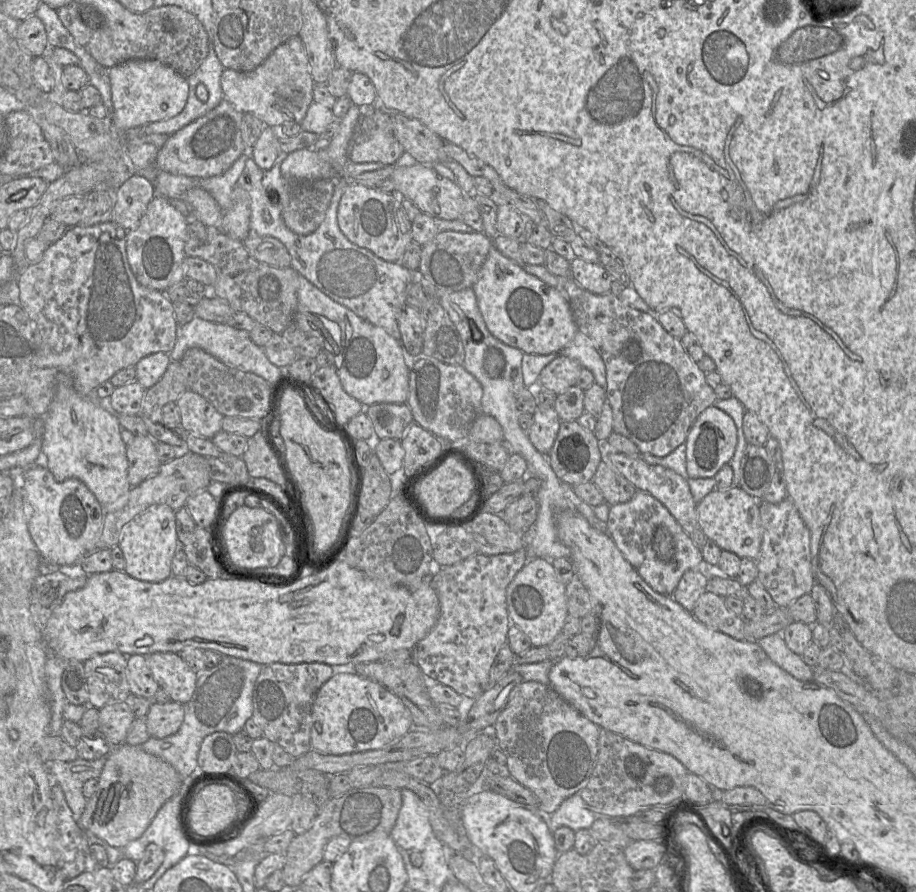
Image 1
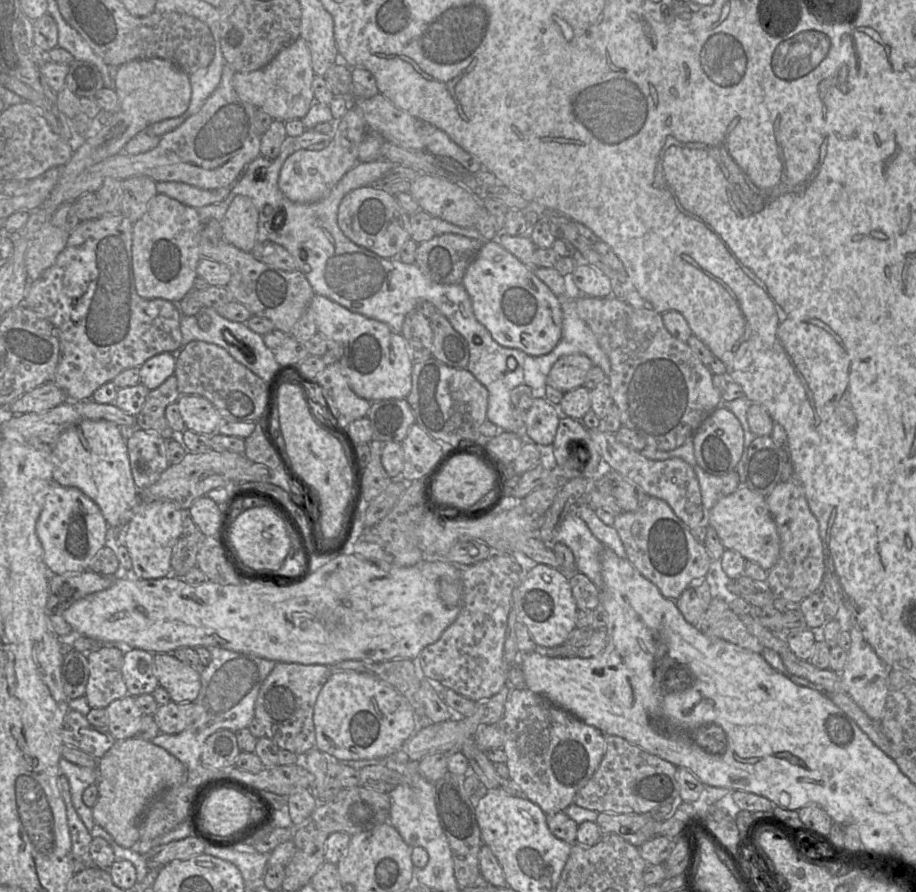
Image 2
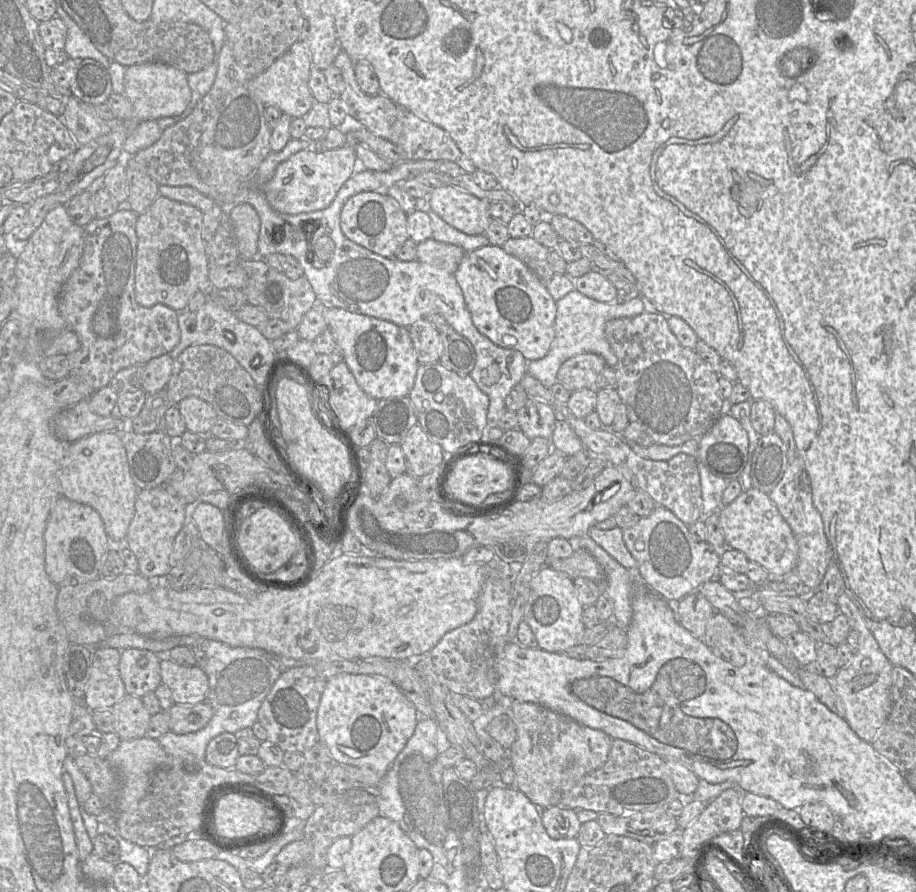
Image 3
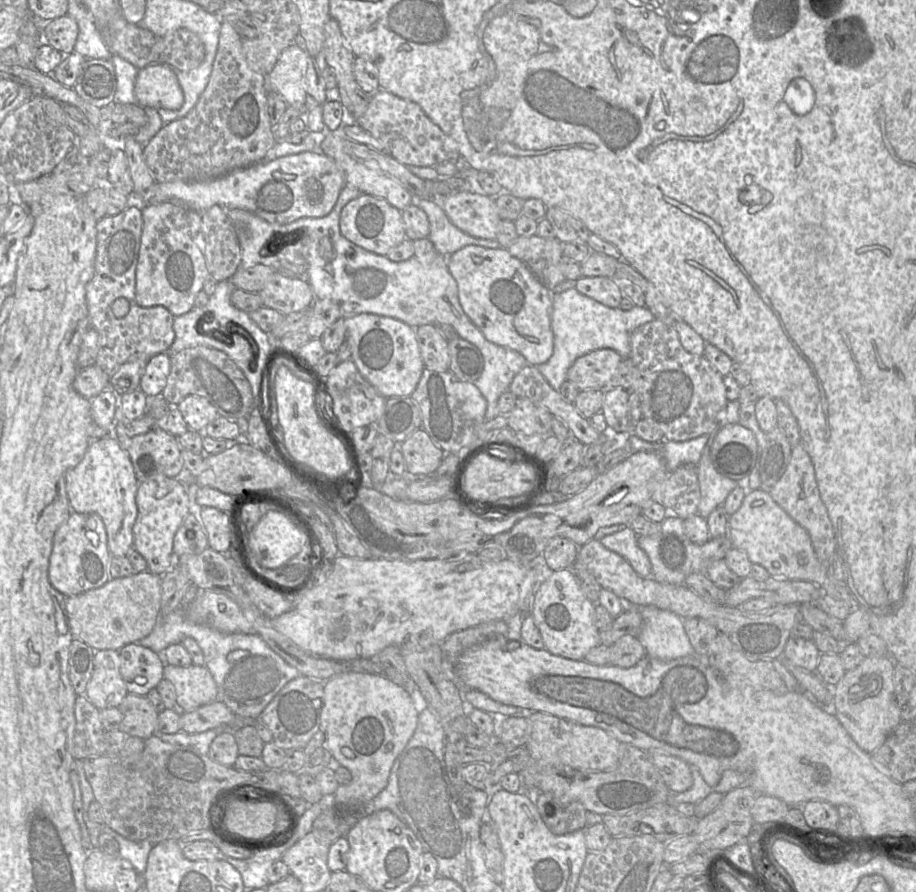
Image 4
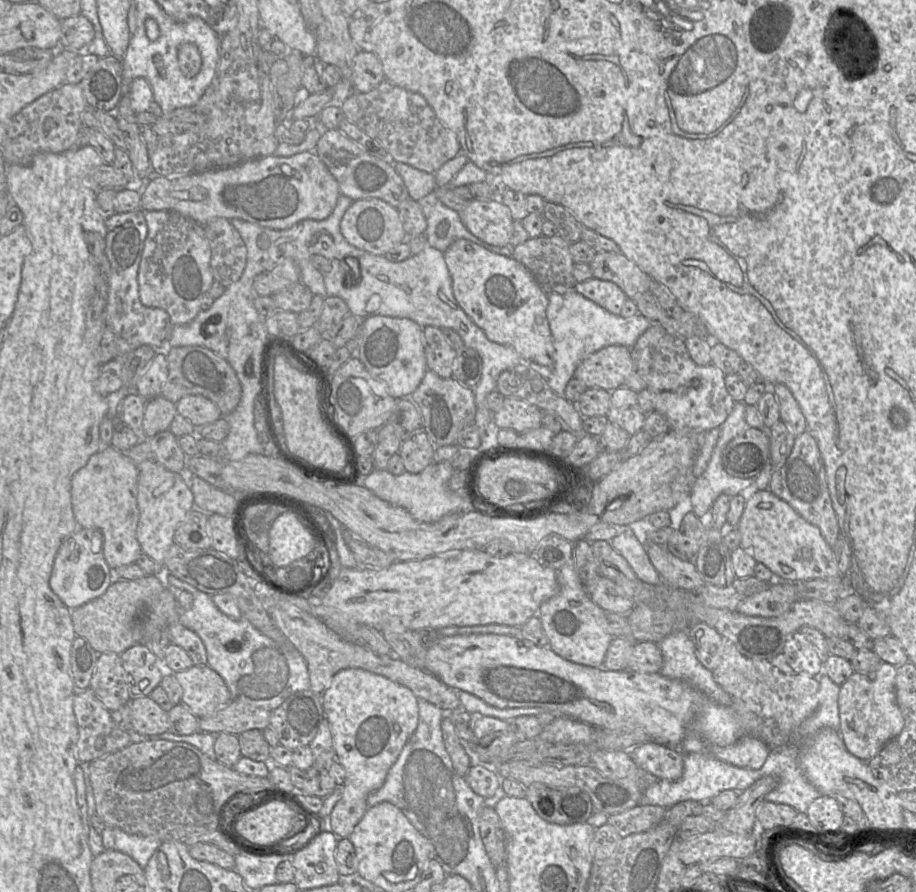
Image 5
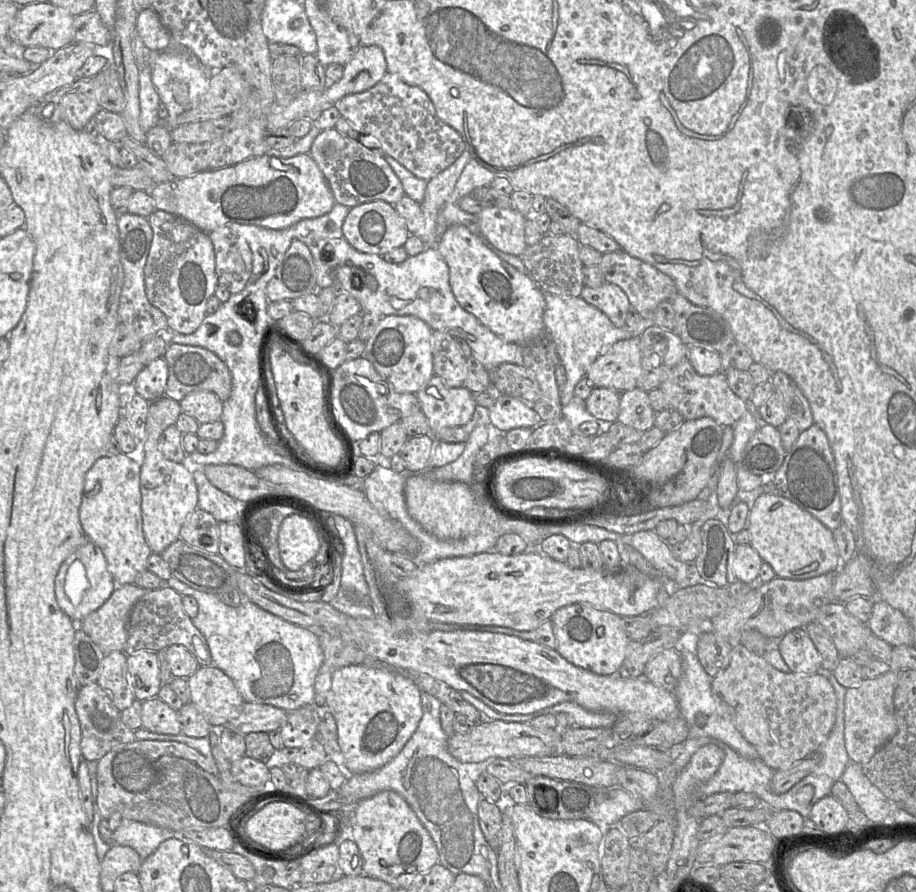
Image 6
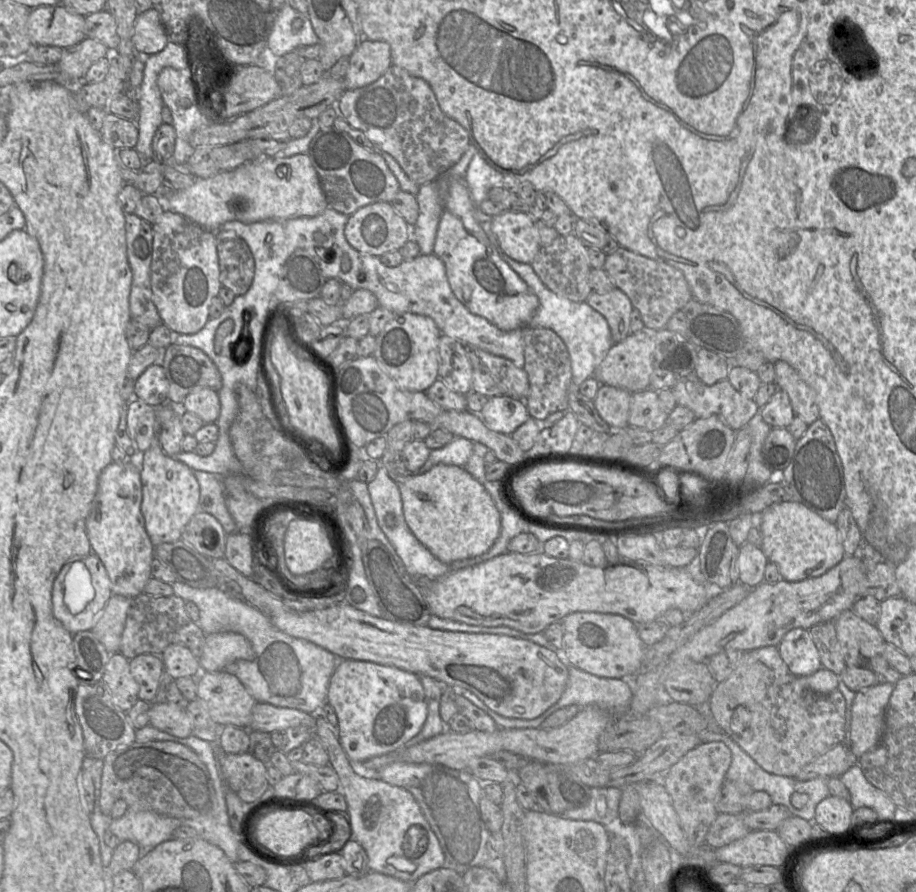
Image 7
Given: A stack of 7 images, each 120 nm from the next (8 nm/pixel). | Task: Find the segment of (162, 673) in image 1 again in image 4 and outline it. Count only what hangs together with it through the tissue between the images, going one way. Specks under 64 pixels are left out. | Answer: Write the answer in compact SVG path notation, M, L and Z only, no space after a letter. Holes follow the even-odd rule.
M166 664L163 669L163 676L171 683L176 694L177 709L181 712L193 711L217 700L216 682L205 665L191 664L187 667L181 667Z

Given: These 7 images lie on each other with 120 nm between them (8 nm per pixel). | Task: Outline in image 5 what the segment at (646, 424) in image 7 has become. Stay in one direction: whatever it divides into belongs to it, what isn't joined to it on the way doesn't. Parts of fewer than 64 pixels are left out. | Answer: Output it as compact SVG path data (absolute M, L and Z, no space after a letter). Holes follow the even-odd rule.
M622 386L611 391L606 417L608 422L633 435L642 430L646 415L639 408L637 393Z

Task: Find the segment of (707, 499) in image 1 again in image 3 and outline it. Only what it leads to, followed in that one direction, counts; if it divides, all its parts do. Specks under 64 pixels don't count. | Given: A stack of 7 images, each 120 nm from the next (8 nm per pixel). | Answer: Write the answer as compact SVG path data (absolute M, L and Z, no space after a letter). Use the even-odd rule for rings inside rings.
M752 487L716 512L719 514L726 547L741 551L749 561L762 566L769 575L785 575L796 566L797 542L790 526L768 494Z

